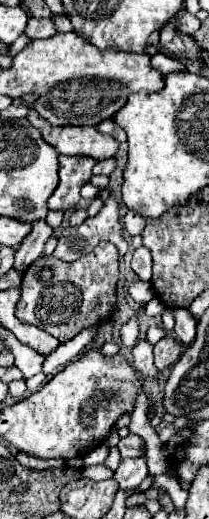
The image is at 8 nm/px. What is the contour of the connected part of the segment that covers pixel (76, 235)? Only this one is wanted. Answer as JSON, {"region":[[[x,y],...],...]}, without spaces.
{"region":[[[111,193],[103,209],[95,217],[87,217],[79,227],[65,227],[59,235],[55,257],[61,261],[77,261],[93,251],[101,241],[117,245],[119,255],[123,257],[129,249],[129,243],[123,237],[123,227],[119,223],[119,201]]]}

